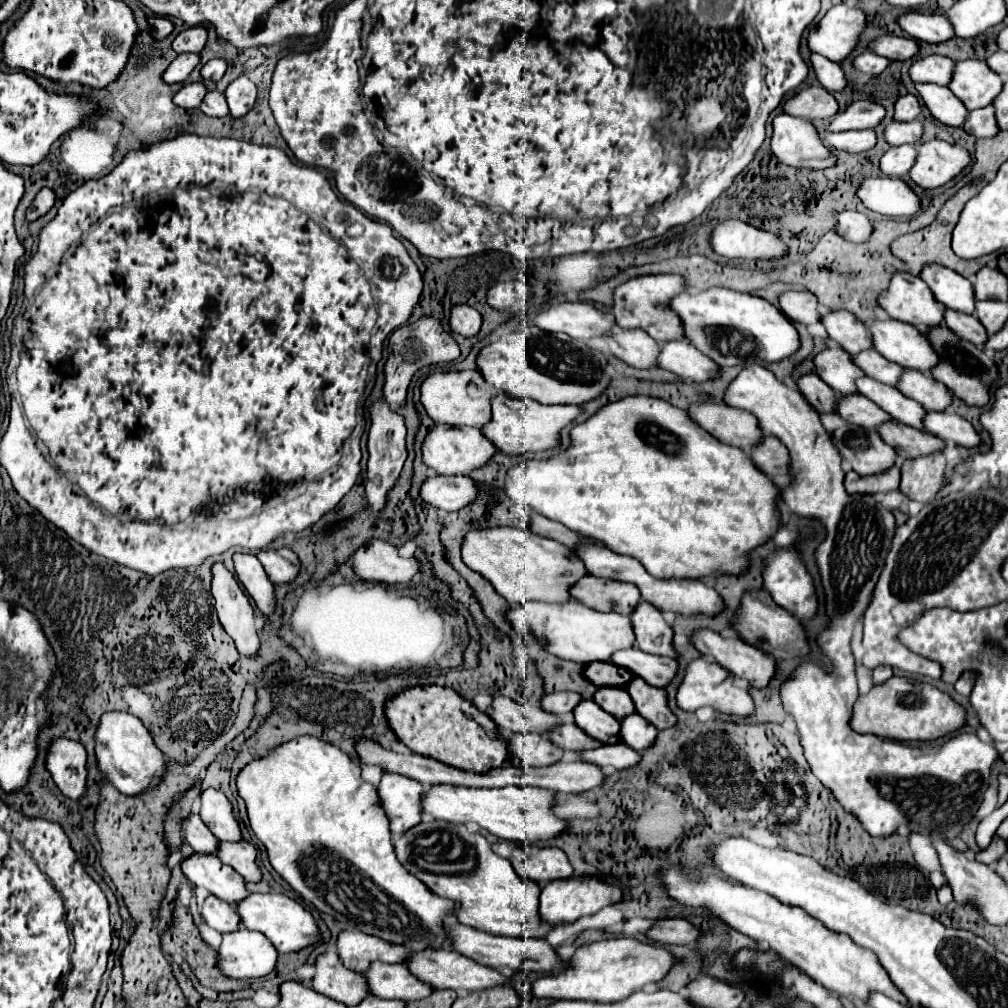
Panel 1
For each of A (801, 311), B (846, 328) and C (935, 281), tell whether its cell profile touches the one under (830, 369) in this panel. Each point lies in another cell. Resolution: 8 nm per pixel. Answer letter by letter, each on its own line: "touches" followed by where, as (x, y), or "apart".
A: apart
B: touches (845, 350)
C: apart

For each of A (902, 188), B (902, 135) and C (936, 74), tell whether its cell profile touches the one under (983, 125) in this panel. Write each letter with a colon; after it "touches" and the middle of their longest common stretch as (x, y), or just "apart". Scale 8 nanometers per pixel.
A: apart
B: apart
C: apart

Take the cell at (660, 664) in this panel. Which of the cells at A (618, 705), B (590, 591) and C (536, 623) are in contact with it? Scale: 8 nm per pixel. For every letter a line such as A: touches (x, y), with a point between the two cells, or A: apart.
A: apart
B: apart
C: touches (620, 650)

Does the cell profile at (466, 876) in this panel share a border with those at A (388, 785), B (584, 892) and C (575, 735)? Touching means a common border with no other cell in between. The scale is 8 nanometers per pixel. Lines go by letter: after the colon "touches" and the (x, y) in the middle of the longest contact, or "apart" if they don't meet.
A: touches (407, 830)
B: touches (538, 908)
C: apart

